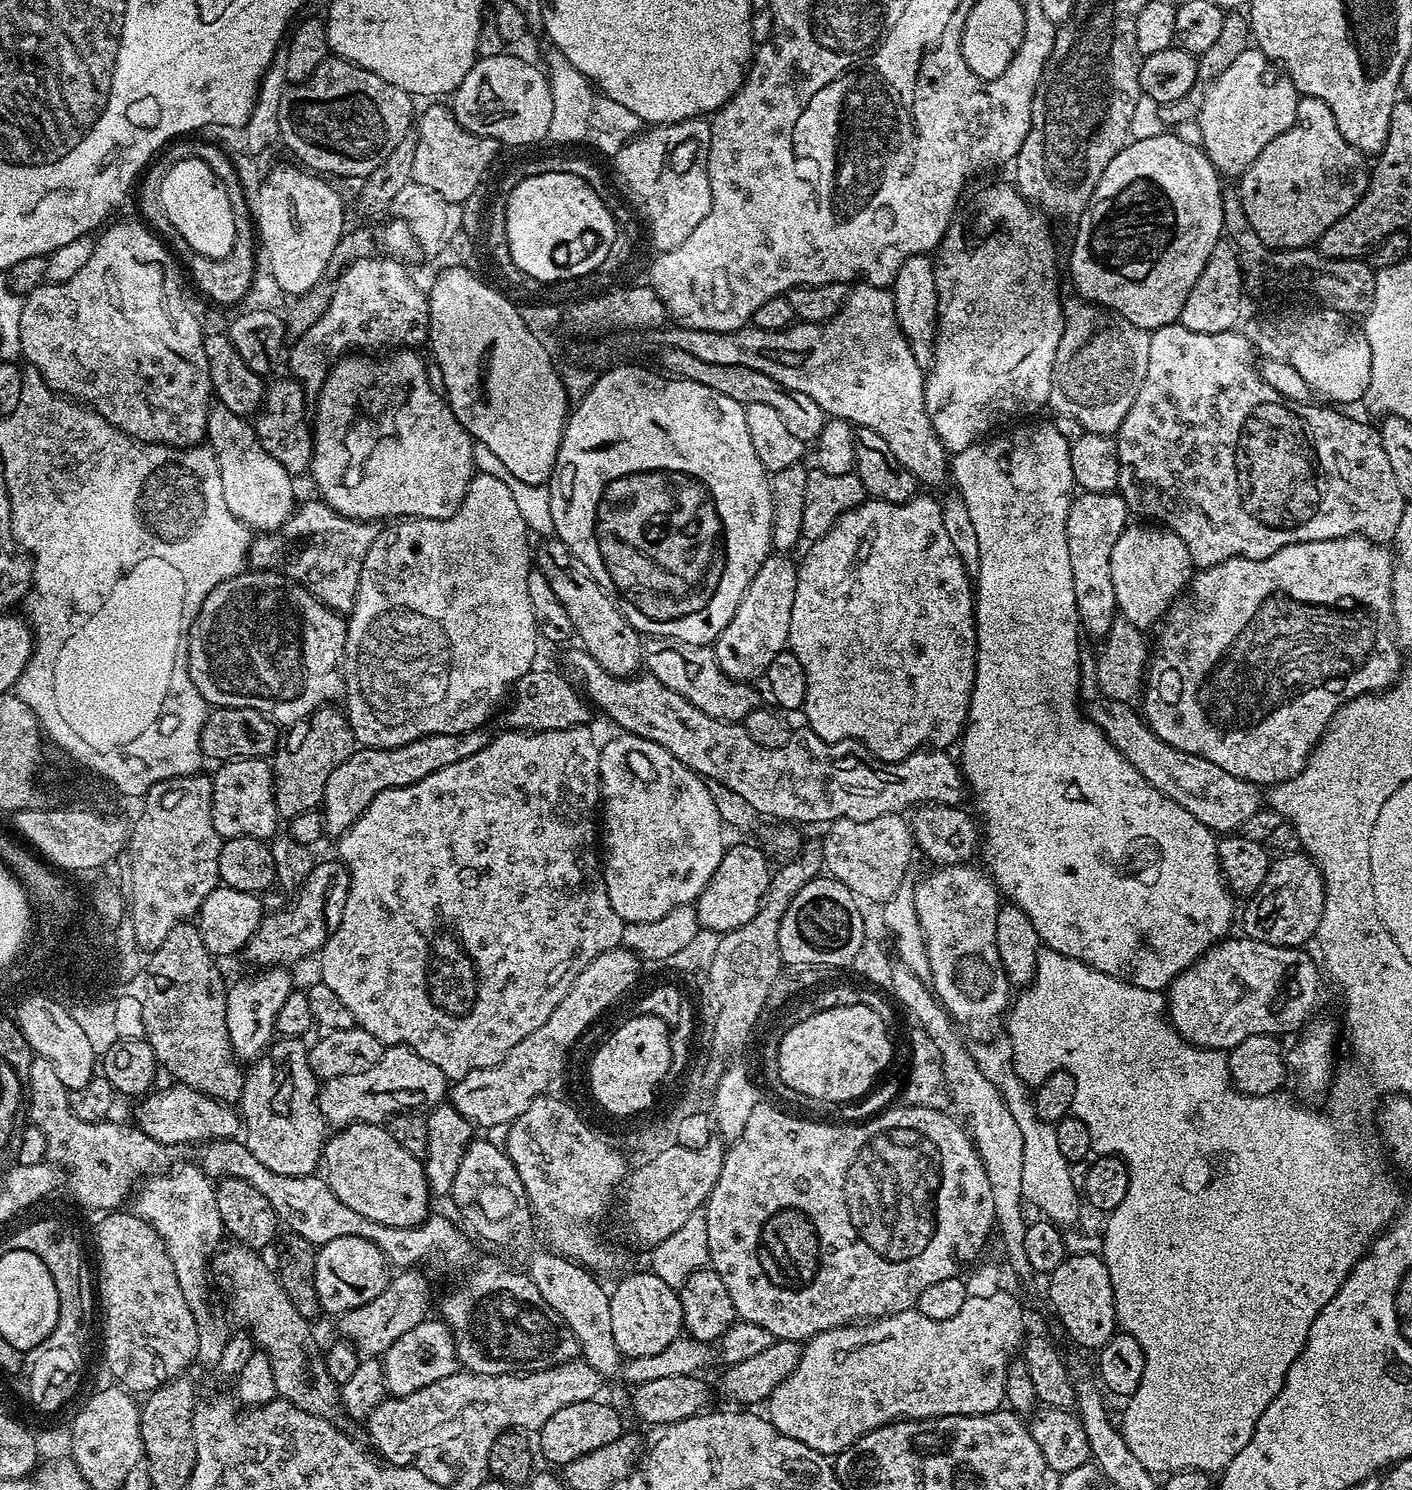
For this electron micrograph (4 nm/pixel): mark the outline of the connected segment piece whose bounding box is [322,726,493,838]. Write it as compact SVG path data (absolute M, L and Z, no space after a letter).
M481 726L474 730L466 730L462 734L436 734L423 736L406 746L397 748L365 748L357 747L355 752L330 774L326 781L326 790L322 801L324 831L329 837L339 838L343 832L348 832L350 826L382 794L382 790L405 788L430 774L434 770L442 770L442 766L454 766L454 762L462 762L462 758L470 758L470 754L478 754L492 740L493 733L487 732L487 727Z

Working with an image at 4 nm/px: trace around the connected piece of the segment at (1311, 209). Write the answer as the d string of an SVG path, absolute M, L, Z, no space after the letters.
M1301 96L1294 124L1286 134L1278 134L1258 158L1239 177L1238 191L1248 225L1258 234L1262 243L1273 250L1282 248L1307 248L1315 245L1323 232L1330 230L1338 218L1350 214L1368 188L1370 164L1363 152L1360 152L1338 130L1330 106L1318 98Z

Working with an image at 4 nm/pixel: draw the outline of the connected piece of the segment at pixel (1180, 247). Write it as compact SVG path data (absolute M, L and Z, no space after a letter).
M1175 134L1133 139L1121 152L1114 154L1110 166L1102 170L1088 209L1079 216L1076 226L1068 268L1072 271L1072 284L1079 299L1122 314L1122 318L1139 328L1155 330L1177 323L1182 306L1186 306L1186 297L1194 282L1198 282L1198 274L1202 274L1202 266L1206 266L1214 246L1222 240L1222 177L1208 161L1203 147L1182 142Z

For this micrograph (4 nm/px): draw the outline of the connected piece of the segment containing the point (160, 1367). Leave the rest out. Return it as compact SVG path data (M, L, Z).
M112 1210L107 1213L108 1216L94 1230L94 1237L100 1242L100 1254L103 1256L103 1276L96 1284L97 1290L100 1290L98 1296L98 1312L102 1317L104 1315L104 1364L108 1367L108 1372L113 1376L115 1383L119 1387L128 1389L133 1394L147 1394L153 1392L158 1386L162 1386L167 1380L177 1379L194 1361L199 1357L198 1350L198 1326L190 1306L186 1306L186 1297L182 1295L182 1286L178 1286L178 1274L174 1274L174 1262L170 1262L170 1254L166 1250L164 1240L148 1225L142 1218L138 1218L130 1210Z

